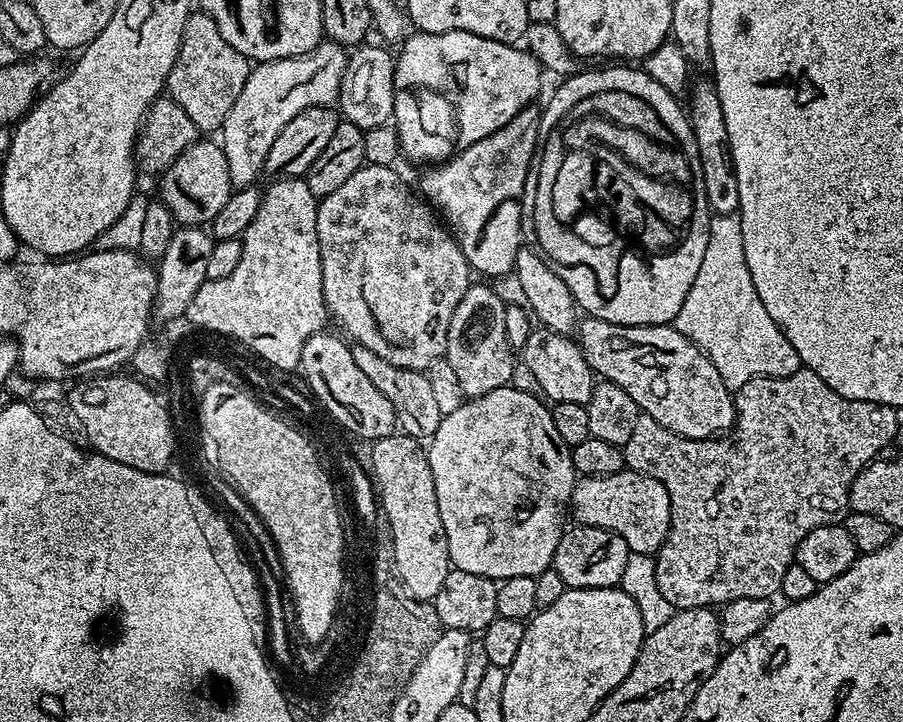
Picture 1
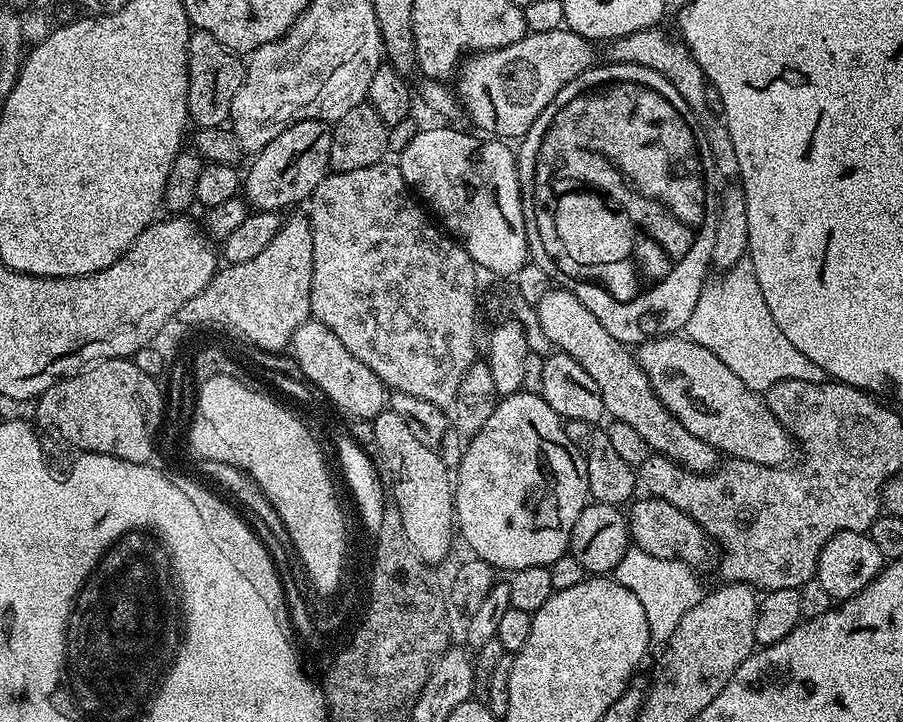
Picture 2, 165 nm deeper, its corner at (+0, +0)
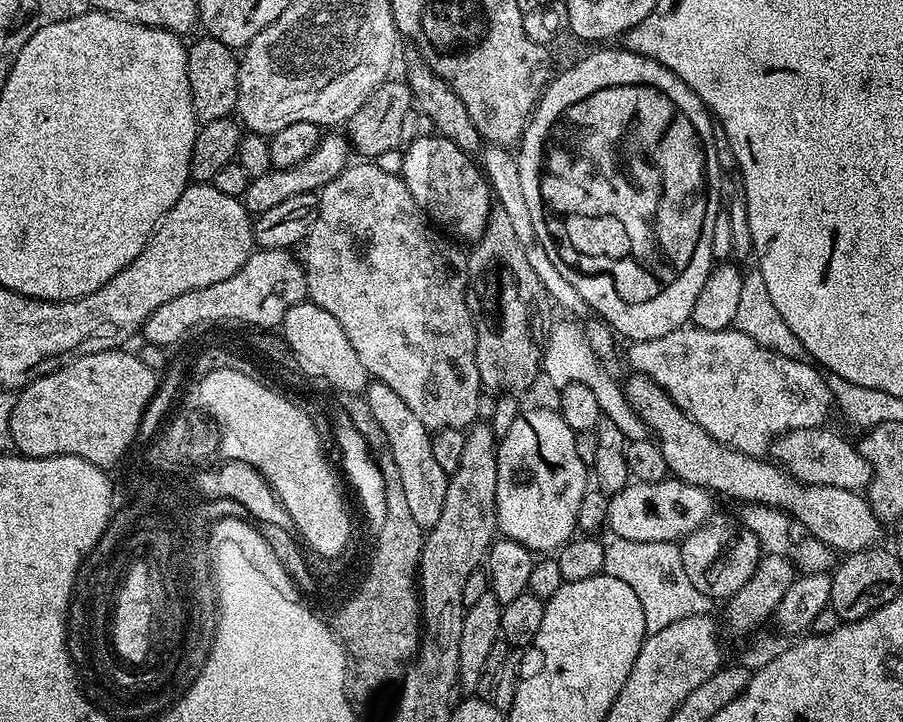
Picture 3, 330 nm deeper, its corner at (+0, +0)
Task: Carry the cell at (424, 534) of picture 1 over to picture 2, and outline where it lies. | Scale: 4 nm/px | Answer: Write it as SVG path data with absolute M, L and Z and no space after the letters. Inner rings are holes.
M390 410L379 412L375 420L374 438L378 441L378 456L382 458L393 482L394 492L392 498L398 502L401 518L400 525L406 530L406 538L414 546L414 550L419 554L424 563L429 566L437 566L448 556L448 551L452 548L452 536L454 540L454 521L456 519L456 502L454 499L454 480L450 475L450 468L444 465L444 460L439 455L437 449L425 446L418 438L414 438L414 433L410 431L410 426L406 426L405 420L399 414L394 414Z

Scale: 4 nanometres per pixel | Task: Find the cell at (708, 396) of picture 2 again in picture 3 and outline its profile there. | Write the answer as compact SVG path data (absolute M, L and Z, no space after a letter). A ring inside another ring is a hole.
M828 426L787 432L774 445L774 460L793 480L801 480L803 484L838 486L842 490L860 492L872 483L872 464L866 462L859 447L831 432Z

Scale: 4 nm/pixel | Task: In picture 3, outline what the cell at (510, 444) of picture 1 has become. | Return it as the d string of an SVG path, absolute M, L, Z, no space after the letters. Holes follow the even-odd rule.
M528 406L497 443L496 522L503 539L518 542L534 554L552 554L577 535L578 506L582 506L582 498L590 488L590 468L582 462L582 458L578 458L575 437L576 433L566 426L559 412Z

